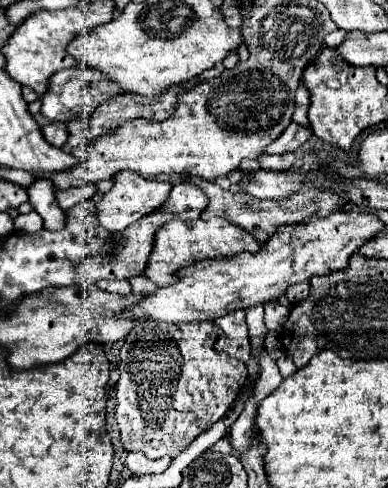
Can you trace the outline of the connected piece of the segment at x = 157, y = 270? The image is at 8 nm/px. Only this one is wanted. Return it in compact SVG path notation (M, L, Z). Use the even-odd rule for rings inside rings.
M198 219L198 221L168 221L158 233L156 233L156 241L154 241L154 249L148 261L148 267L144 271L144 275L148 279L152 279L158 287L168 287L174 285L176 279L176 271L188 265L194 265L196 261L202 259L212 259L218 255L230 255L230 253L238 253L238 251L250 251L250 253L258 253L258 249L262 249L262 243L258 243L248 231L236 227L234 223L226 221L226 219Z

